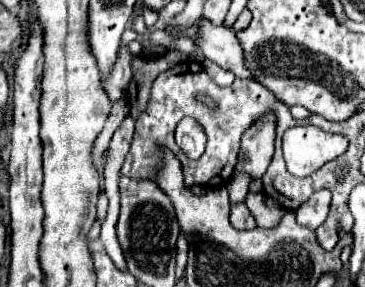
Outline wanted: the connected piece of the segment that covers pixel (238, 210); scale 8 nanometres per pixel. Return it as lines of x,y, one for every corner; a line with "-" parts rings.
236,203
236,205
232,205
230,221
232,221
232,225
238,227
238,229
254,229
254,227
256,227
256,221
254,221
250,209
246,207
246,203

